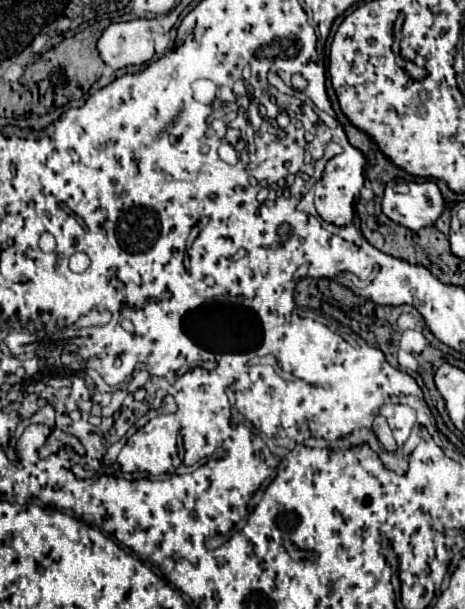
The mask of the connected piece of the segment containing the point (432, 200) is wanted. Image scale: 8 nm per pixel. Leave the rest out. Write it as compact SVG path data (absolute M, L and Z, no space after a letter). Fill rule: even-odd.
M400 182L386 186L388 200L384 198L384 212L388 218L410 230L432 226L440 218L444 200L434 182L404 182L406 190L398 190L398 186Z

